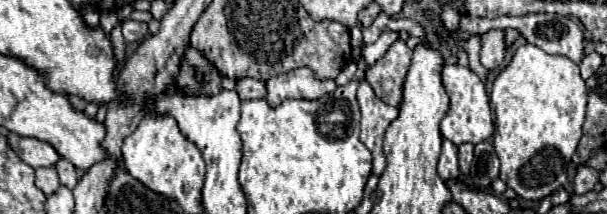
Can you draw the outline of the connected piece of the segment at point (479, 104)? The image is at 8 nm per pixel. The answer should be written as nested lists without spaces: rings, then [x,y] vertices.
[[[446,64],[442,70],[442,82],[450,96],[450,112],[442,120],[442,136],[456,146],[470,142],[478,144],[488,140],[494,134],[494,120],[490,110],[490,100],[484,90],[484,82],[470,70],[460,64]]]

